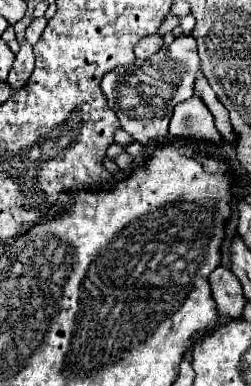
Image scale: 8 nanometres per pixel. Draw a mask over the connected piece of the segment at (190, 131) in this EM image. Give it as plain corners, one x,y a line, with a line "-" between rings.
193,95
191,99
175,107
171,125
169,125
169,135
215,141
215,143
221,141
221,135
217,133
215,123
213,123
213,115
199,95

